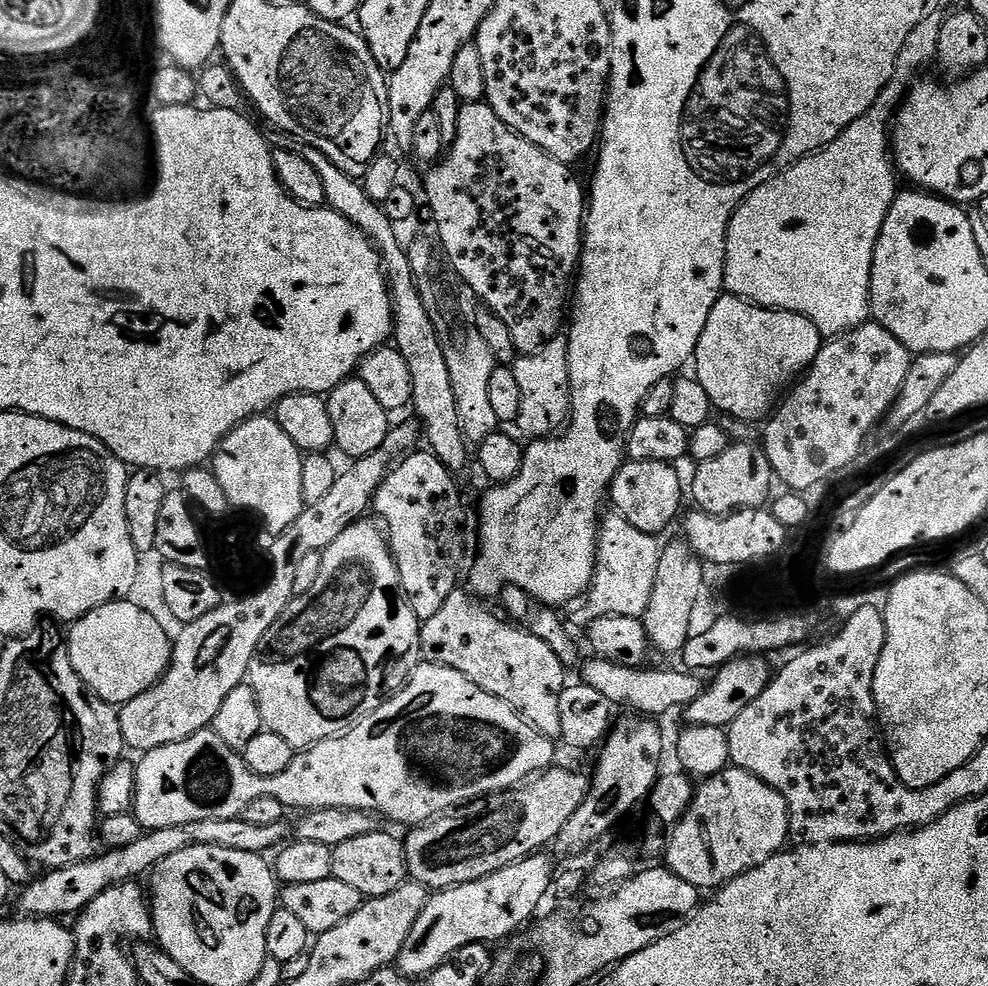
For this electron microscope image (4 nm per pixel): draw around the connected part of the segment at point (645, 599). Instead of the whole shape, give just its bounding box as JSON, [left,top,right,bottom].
[584,514,661,618]

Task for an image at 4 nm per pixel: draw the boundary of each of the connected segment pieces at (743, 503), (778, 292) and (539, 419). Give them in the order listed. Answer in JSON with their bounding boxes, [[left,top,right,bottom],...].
[[690,442,774,517],[724,23,938,338],[511,338,572,438]]

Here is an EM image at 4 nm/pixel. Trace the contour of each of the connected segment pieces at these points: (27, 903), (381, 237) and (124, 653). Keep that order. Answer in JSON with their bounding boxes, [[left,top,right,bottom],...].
[[20,818,290,918],[270,131,469,474],[66,598,173,706]]

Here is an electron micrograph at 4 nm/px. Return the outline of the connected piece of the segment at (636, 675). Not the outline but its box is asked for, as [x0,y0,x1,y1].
[583,658,702,718]

